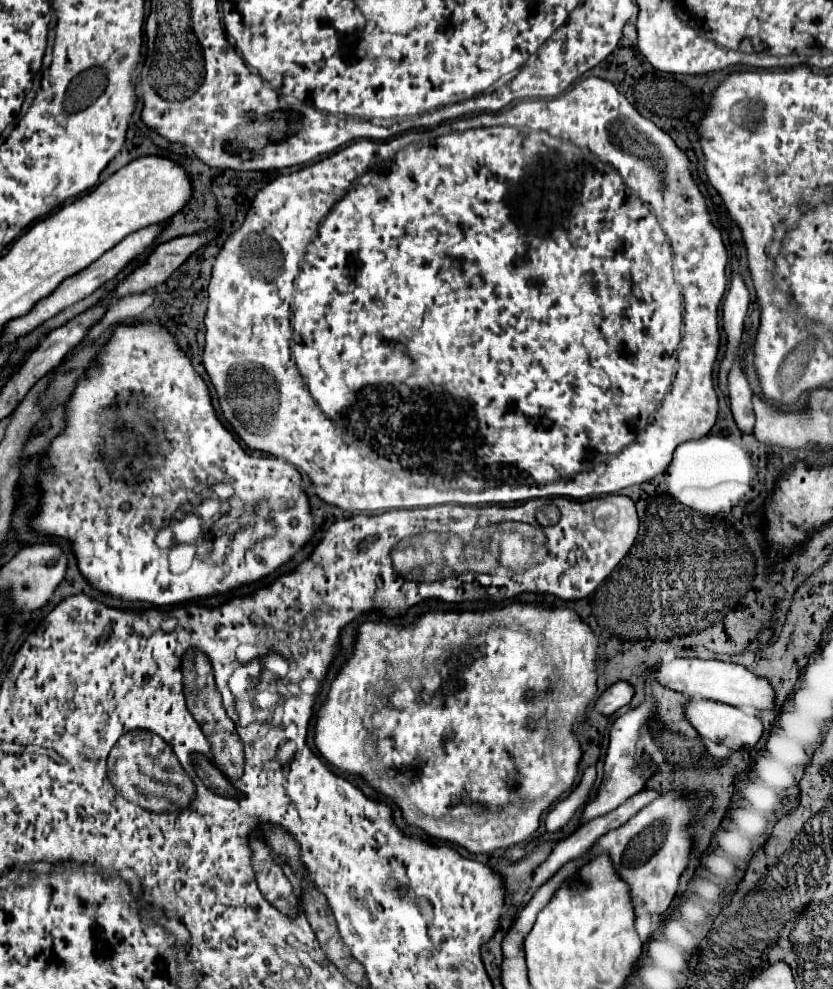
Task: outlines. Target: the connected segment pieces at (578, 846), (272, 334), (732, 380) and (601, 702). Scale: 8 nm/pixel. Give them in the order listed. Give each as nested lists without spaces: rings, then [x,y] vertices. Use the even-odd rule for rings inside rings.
[[[644,788],[644,790],[640,790],[636,796],[630,796],[624,804],[620,804],[620,808],[616,808],[614,812],[608,812],[608,816],[598,816],[596,820],[590,820],[588,824],[584,824],[582,828],[578,828],[572,836],[568,836],[566,840],[562,840],[562,842],[558,842],[556,844],[556,848],[554,848],[554,852],[550,854],[550,858],[536,870],[536,874],[534,874],[534,882],[532,882],[532,888],[528,890],[528,894],[526,894],[526,898],[524,898],[524,902],[520,904],[520,908],[532,898],[532,894],[534,894],[534,890],[540,886],[540,884],[544,884],[558,868],[562,868],[568,860],[572,860],[572,858],[578,858],[578,856],[582,856],[590,846],[592,846],[592,842],[596,840],[596,838],[600,838],[602,834],[606,834],[608,830],[612,830],[612,828],[618,828],[620,824],[624,824],[628,818],[632,818],[640,808],[644,808],[646,804],[650,804],[654,798],[658,798],[660,796],[660,792],[656,790],[656,788]]]
[[[590,76],[580,80],[572,90],[564,92],[558,98],[524,100],[498,114],[480,114],[444,122],[430,132],[406,132],[382,144],[374,140],[360,140],[320,162],[308,164],[302,170],[282,174],[268,182],[256,192],[246,212],[246,220],[226,238],[222,250],[214,260],[214,272],[208,284],[208,310],[204,320],[206,346],[202,362],[218,392],[224,418],[232,424],[234,432],[244,440],[244,444],[252,450],[260,450],[294,464],[298,470],[308,474],[316,488],[316,494],[324,502],[334,504],[351,514],[394,508],[420,508],[448,502],[482,506],[492,502],[510,504],[555,496],[576,500],[594,498],[602,494],[614,494],[632,484],[642,484],[646,480],[652,480],[656,474],[666,472],[672,462],[672,452],[678,444],[698,440],[706,436],[714,426],[718,414],[718,396],[712,382],[712,368],[720,344],[718,304],[726,288],[726,260],[728,256],[720,230],[716,230],[710,222],[704,196],[690,176],[686,154],[666,132],[662,132],[652,120],[644,118],[626,100],[626,96],[616,90],[612,82]],[[518,128],[548,132],[548,146],[542,140],[528,140],[530,136],[522,134]],[[382,160],[384,164],[376,164],[376,168],[372,168],[372,174],[366,172],[368,166]],[[682,304],[684,340],[680,340]]]
[[[740,362],[734,364],[728,376],[730,386],[730,406],[736,420],[736,426],[742,434],[752,434],[754,430],[754,412],[752,412],[752,392],[746,382],[746,374],[740,368]]]
[[[626,680],[616,682],[616,684],[612,684],[612,686],[596,700],[596,710],[602,712],[602,714],[612,714],[612,712],[616,712],[618,708],[630,704],[632,696],[634,696],[634,686],[632,686],[630,682],[626,682]]]

